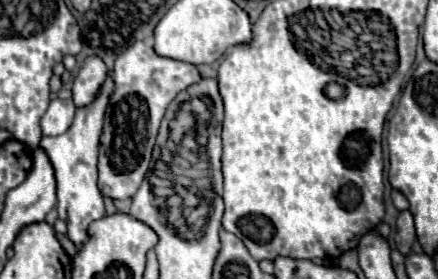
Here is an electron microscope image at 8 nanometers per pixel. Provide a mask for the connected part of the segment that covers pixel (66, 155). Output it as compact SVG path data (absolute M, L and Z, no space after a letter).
M108 76L104 86L100 88L98 98L88 108L76 110L74 122L72 122L70 130L66 130L66 134L40 140L40 148L46 152L52 168L54 168L58 216L66 222L66 226L68 226L66 236L74 242L76 248L80 248L90 238L88 236L90 222L106 216L102 194L96 186L96 162L98 162L98 144L100 144L100 134L102 134L104 110L108 106L108 96L110 96L112 88L114 88L114 82L112 82L112 76Z

